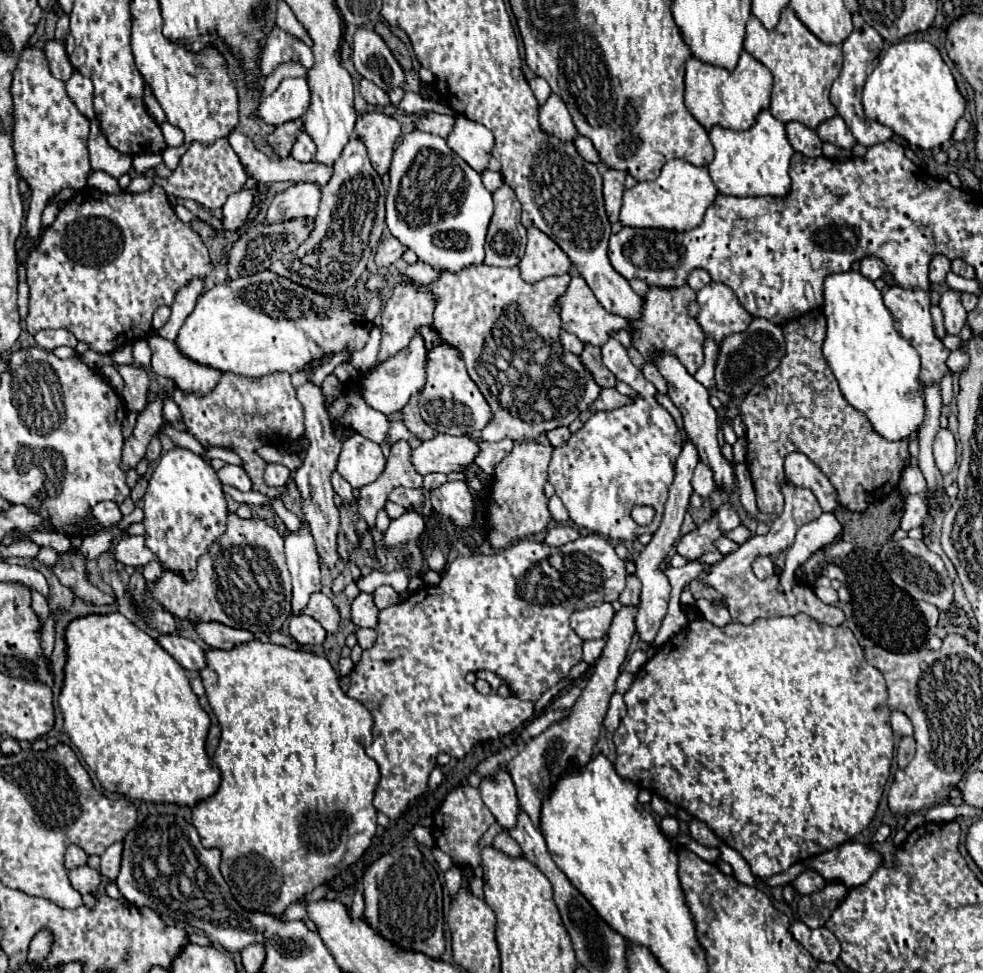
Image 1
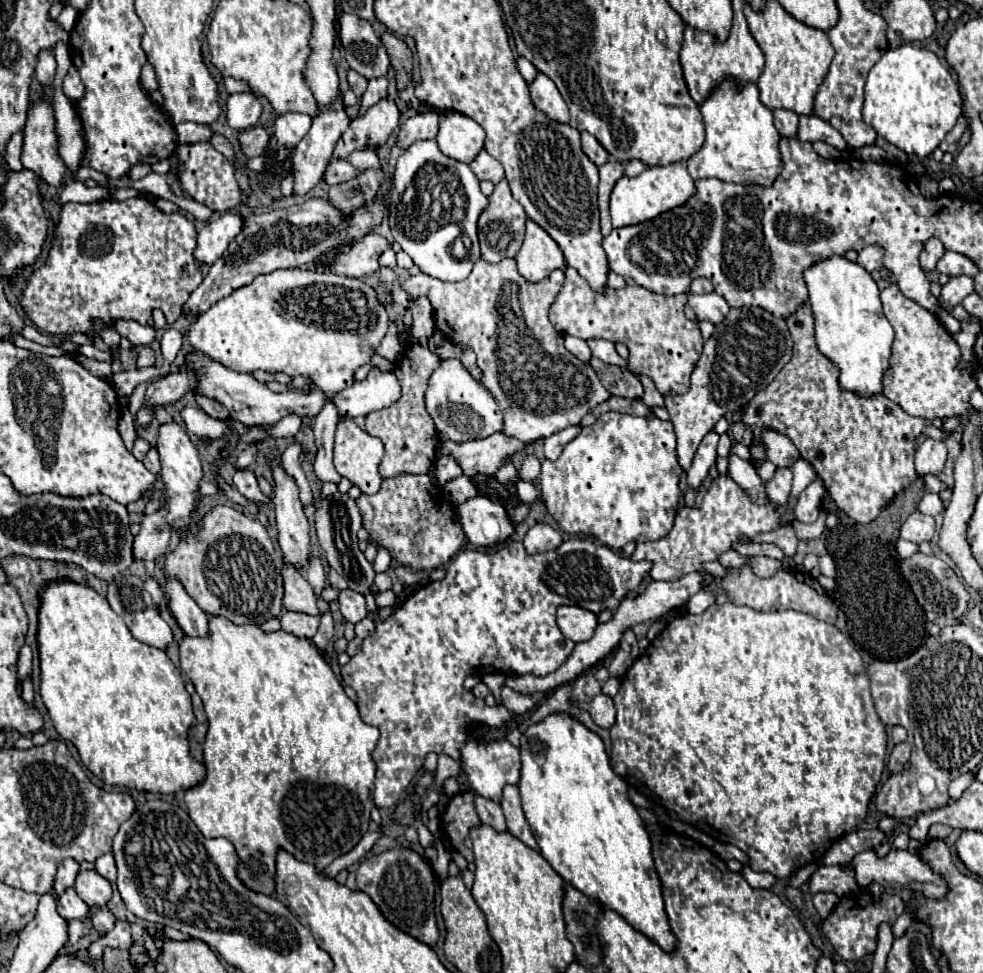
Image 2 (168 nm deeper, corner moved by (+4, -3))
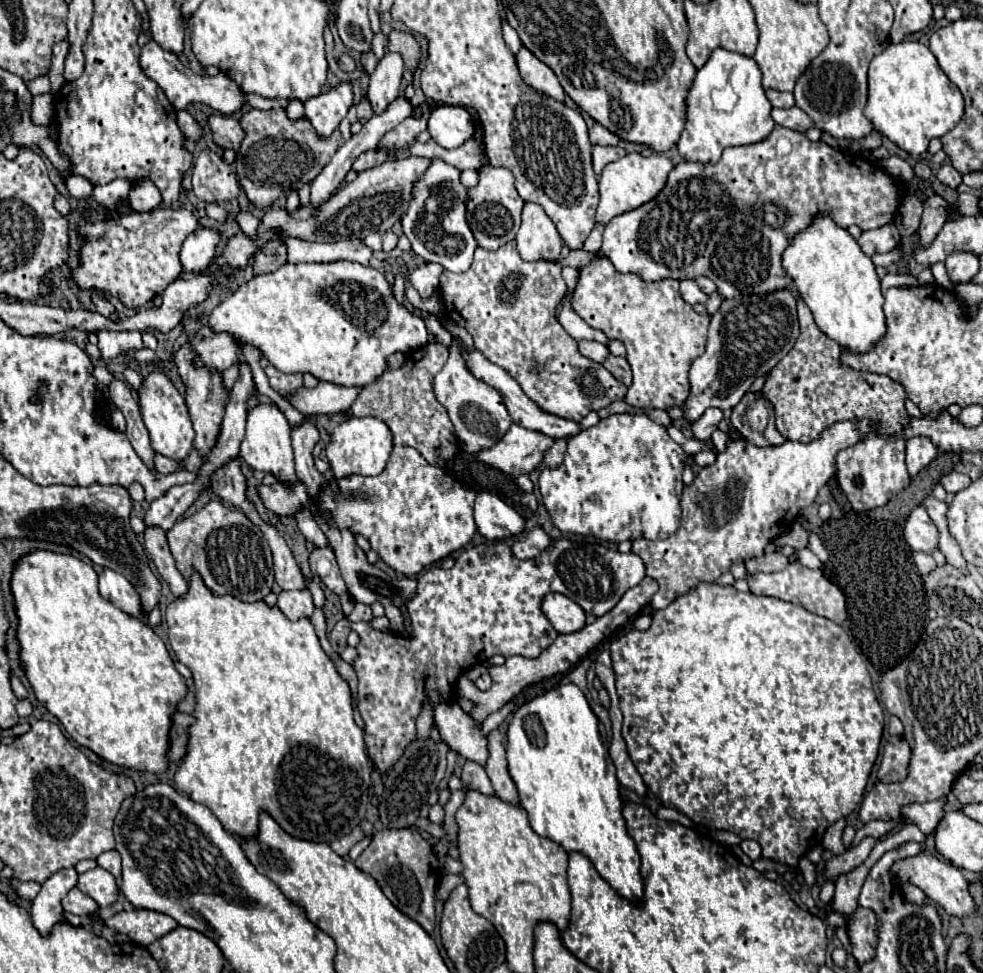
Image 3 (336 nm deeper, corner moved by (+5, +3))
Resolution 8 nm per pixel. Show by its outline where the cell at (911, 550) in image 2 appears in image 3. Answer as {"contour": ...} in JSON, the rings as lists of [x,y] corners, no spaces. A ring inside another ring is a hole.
{"contour":[[[914,551],[912,557],[914,557],[914,565],[920,569],[920,573],[928,573],[928,571],[934,569],[934,559],[932,559],[928,553]]]}

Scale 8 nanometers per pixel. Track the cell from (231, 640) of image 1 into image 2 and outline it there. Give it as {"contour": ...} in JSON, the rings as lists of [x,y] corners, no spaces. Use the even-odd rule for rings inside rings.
{"contour":[[[167,577],[165,591],[169,595],[169,607],[187,635],[207,635],[207,613],[187,595],[185,587],[175,579]]]}

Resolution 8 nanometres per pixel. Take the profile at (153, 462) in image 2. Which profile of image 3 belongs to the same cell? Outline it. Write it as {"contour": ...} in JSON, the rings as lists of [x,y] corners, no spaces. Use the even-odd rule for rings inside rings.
{"contour":[[[154,455],[154,467],[156,467],[156,471],[160,471],[160,473],[164,473],[164,475],[168,475],[168,473],[174,473],[174,471],[178,471],[180,469],[180,463],[178,461],[174,461],[174,459],[168,459],[168,457],[164,457],[164,455]]]}

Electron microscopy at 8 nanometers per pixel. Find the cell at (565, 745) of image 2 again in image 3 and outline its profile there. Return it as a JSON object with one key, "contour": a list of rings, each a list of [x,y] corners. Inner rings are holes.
{"contour":[[[568,683],[542,697],[532,699],[522,705],[508,727],[508,771],[518,787],[520,803],[528,813],[532,829],[554,843],[558,843],[566,853],[586,855],[600,877],[610,883],[610,887],[630,903],[640,903],[644,899],[644,881],[640,875],[640,857],[634,839],[626,833],[626,819],[622,817],[622,797],[620,783],[616,779],[616,767],[608,757],[608,741],[604,725],[592,713],[584,693]]]}

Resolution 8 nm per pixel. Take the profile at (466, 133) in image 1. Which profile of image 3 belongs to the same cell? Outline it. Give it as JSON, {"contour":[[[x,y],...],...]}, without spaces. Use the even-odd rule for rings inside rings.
{"contour":[[[442,105],[428,119],[428,133],[444,149],[458,149],[474,135],[472,117],[464,107]]]}

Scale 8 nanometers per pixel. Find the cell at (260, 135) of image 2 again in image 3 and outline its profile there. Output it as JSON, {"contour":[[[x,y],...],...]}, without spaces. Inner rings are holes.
{"contour":[[[214,115],[210,117],[210,127],[214,131],[214,141],[216,145],[224,147],[224,149],[240,149],[242,145],[242,137],[246,135],[246,131],[240,127],[240,123],[232,117],[224,117],[224,115]]]}

